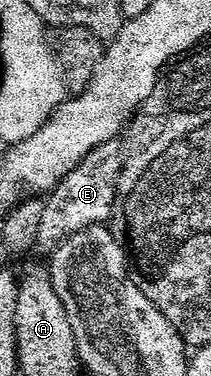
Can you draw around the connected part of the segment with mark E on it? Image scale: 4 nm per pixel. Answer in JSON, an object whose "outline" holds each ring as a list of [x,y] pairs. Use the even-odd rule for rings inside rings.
{"outline":[[[113,140],[92,148],[64,176],[53,190],[45,195],[40,212],[40,228],[36,232],[34,241],[37,249],[53,251],[54,247],[70,234],[80,232],[89,226],[109,223],[116,210],[116,199],[118,198],[118,177],[122,175],[122,159],[124,157],[124,146],[121,141]]]}

